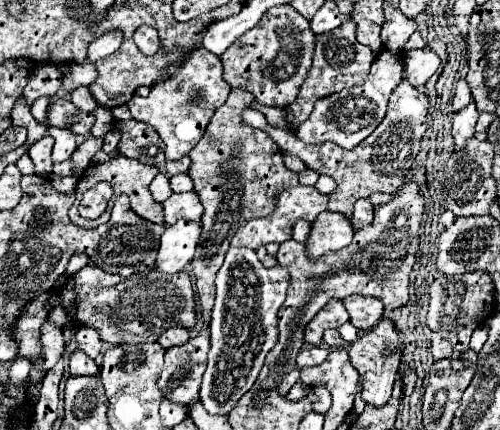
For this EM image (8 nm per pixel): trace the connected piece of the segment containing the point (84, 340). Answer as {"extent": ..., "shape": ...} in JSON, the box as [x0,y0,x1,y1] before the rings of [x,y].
{"extent":[76,327,102,359],"shape":[[[80,327],[76,331],[76,343],[78,343],[78,349],[82,349],[88,357],[96,359],[100,355],[100,349],[102,349],[102,341],[98,337],[98,331],[96,329],[90,329],[90,327]]]}

